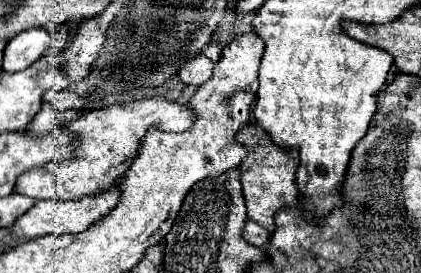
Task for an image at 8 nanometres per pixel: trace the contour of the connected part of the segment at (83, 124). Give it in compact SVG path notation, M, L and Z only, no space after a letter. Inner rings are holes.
M152 96L132 100L128 104L104 106L82 114L80 118L66 124L68 130L82 136L82 144L72 160L48 162L40 168L32 168L16 180L20 194L38 200L78 200L84 196L96 196L114 186L114 180L124 174L124 164L137 156L144 134L156 126L166 132L184 132L192 126L194 114L188 104L172 102L164 96Z

